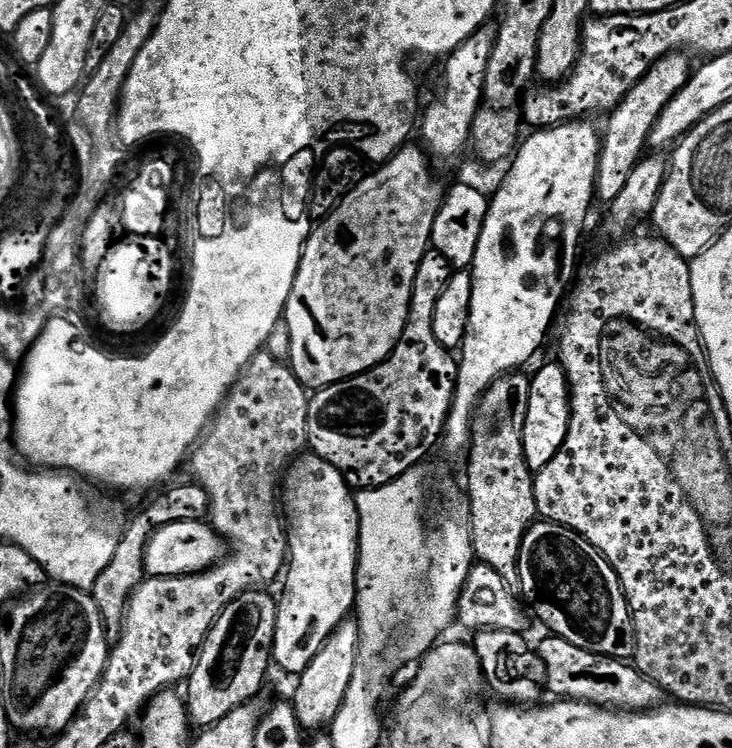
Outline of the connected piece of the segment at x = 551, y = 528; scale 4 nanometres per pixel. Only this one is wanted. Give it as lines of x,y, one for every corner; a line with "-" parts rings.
546,519
532,524
526,538
522,538
518,588
522,596
524,591
523,599
530,608
532,603
531,611
534,616
536,611
537,618
548,627
547,631
551,635
561,636
566,638
566,642
574,642
574,646
582,646
582,650
590,650
615,660
628,662
635,657
636,627
632,625
632,612
628,609
628,600
624,596
618,574
614,574
610,562
606,562
604,555
590,546
582,534
561,524
552,524

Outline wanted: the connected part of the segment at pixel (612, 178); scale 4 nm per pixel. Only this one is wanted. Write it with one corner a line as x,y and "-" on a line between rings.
673,54
663,56
650,71
639,80
626,94
626,98
618,107
612,109
607,117
608,125
602,128
600,142
600,161
596,171
596,196
610,202
618,198
618,193
626,186
630,179
630,170
645,155
649,147
648,139
654,130
654,122
666,110
666,106
686,86
686,82
692,76
694,64
687,60
687,55

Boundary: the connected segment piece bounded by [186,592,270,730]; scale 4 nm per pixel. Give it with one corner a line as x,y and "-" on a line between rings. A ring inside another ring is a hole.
252,592
241,594
238,603
242,606
242,627
248,628
244,632
245,638
250,641
246,646
236,648
236,656
224,656
224,662
221,664
204,664
208,656
201,652
196,653
196,665
191,674
189,674
186,687
186,707
188,710
188,719
197,729
213,728
222,718
232,715
235,707
240,707
248,701
255,701
260,695
260,687
264,684
264,672
256,668
260,660
268,660
270,656
269,649
260,644
256,644
256,639
264,632
264,624
260,621
260,616
256,613
256,608
264,604
260,594
253,595
-
245,664
245,665
244,665

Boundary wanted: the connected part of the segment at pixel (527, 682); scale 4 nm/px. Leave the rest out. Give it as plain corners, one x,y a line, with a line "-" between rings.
485,628
483,632
475,633
474,647
478,654
478,662
482,662
487,687
491,691
493,688
501,696
501,701
517,706
536,706
545,699
543,696
546,696
546,666
539,651
534,650
533,645
531,648
524,639
525,637
518,632

